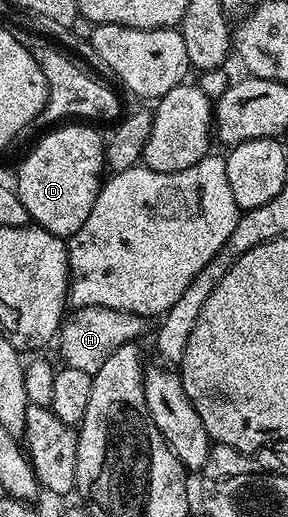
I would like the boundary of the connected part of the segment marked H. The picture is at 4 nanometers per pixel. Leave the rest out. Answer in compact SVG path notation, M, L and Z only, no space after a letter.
M109 307L74 309L62 323L57 340L64 358L62 361L70 368L93 375L119 346L138 341L138 337L146 332L149 324L148 317L111 310Z

